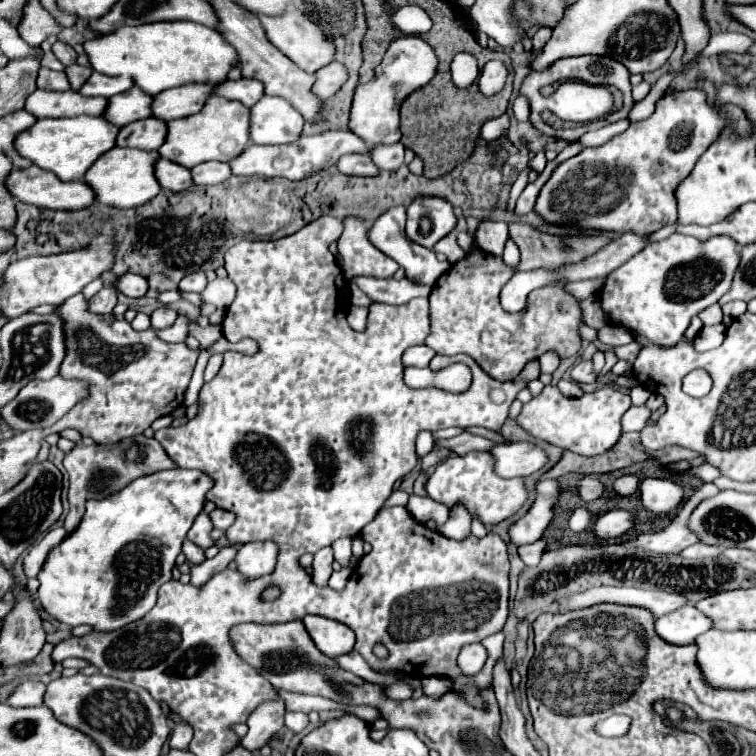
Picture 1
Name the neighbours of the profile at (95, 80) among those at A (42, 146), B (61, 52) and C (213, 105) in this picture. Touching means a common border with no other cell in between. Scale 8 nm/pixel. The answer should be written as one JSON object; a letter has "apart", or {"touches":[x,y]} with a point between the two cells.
{"A":"apart","B":"apart","C":"apart"}

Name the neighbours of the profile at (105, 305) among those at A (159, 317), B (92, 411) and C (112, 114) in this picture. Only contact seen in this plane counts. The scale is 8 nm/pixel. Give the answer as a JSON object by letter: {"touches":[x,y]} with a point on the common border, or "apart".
{"A":"apart","B":{"touches":[95,312]},"C":"apart"}

